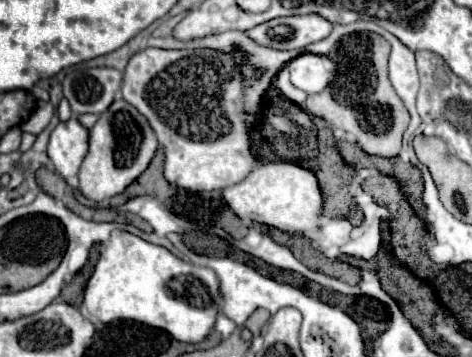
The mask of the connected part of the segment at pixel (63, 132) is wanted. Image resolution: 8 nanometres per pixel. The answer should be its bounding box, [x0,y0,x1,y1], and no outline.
[49,118,89,178]

